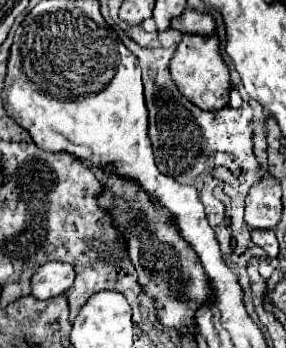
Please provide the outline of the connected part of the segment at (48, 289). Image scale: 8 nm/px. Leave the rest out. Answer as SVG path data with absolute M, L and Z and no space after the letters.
M48 262L38 268L38 272L32 278L32 294L40 300L54 298L58 294L64 294L76 278L76 272L70 264L64 262Z

